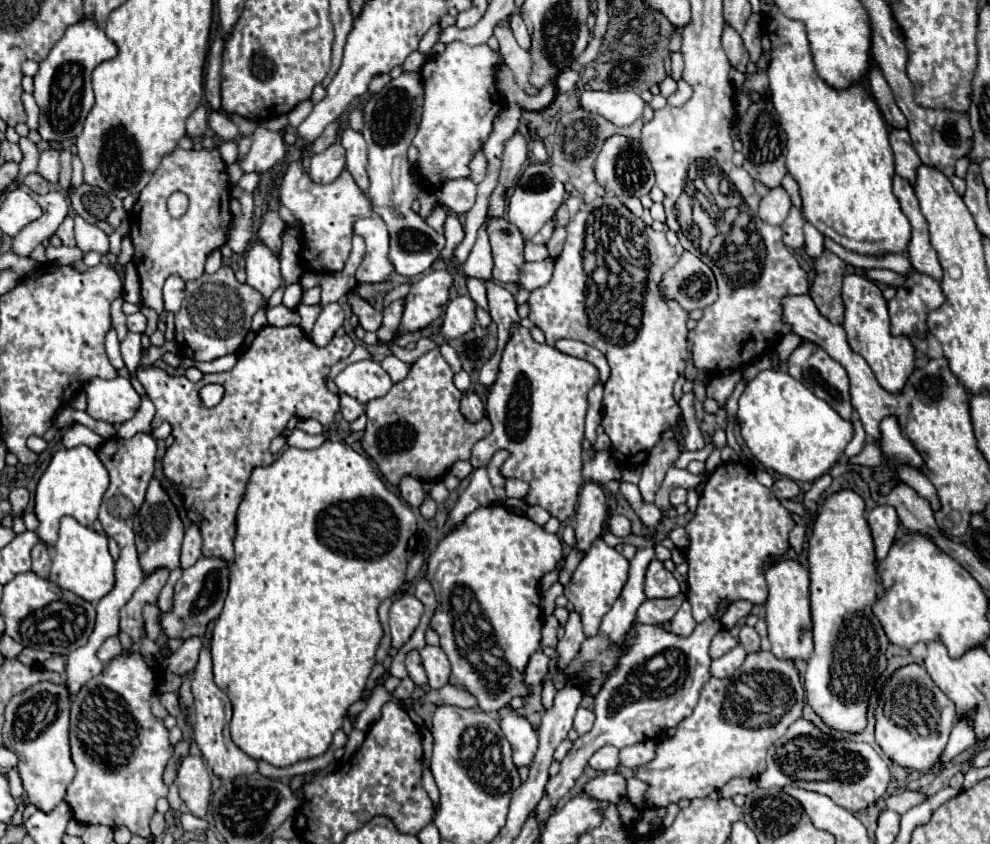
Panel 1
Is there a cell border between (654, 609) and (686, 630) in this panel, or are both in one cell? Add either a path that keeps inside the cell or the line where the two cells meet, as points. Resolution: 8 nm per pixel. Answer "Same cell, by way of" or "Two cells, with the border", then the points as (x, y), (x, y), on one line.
Two cells, with the border (671, 623), (672, 618), (676, 615), (676, 612), (678, 612), (680, 606), (684, 603), (684, 600), (686, 598)

